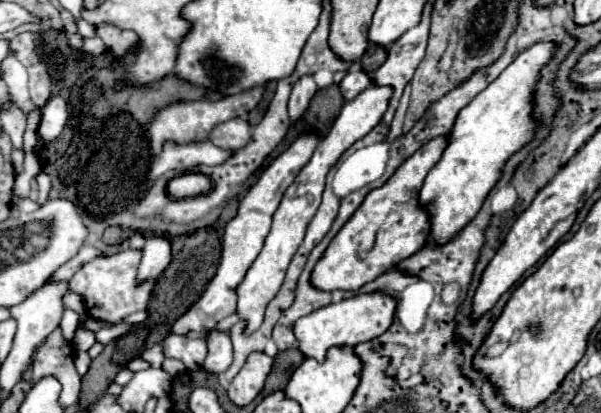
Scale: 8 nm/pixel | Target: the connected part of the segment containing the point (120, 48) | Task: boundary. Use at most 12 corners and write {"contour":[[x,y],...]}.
{"contour":[[111,23],[97,25],[113,57],[125,57],[139,43],[137,33]]}

